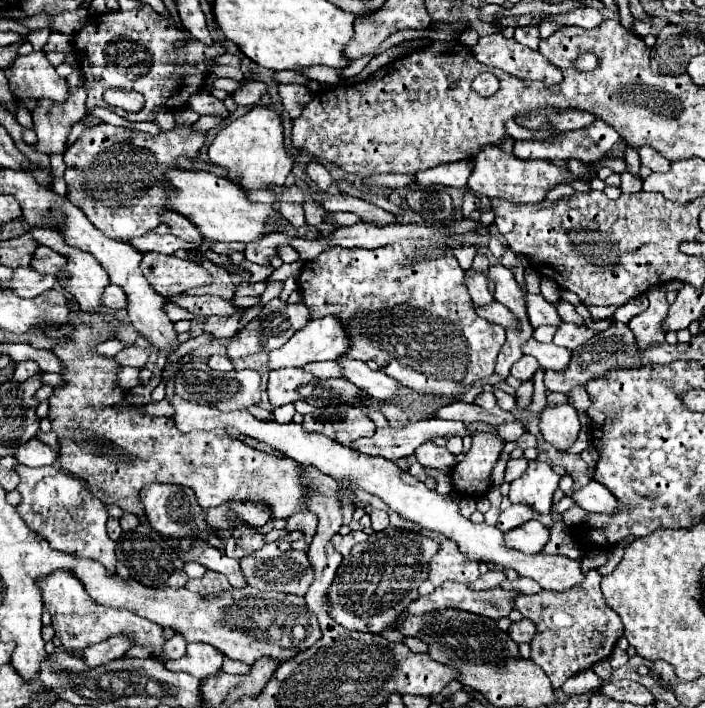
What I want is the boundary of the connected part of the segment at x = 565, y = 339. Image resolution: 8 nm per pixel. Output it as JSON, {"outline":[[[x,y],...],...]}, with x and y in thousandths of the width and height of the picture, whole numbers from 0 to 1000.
{"outline":[[[799,456],[790,465],[784,484],[796,487],[796,490],[804,490],[804,493],[816,493],[824,484],[830,484],[830,479],[835,479],[838,473],[841,473],[838,465],[830,465],[830,462],[821,462],[821,459],[810,459],[810,456]]]}

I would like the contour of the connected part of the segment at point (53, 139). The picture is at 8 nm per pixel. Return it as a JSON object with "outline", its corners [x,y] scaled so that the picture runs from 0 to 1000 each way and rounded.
{"outline":[[[101,123],[98,140],[92,145],[70,145],[70,140],[55,140],[52,151],[47,154],[47,174],[55,202],[50,205],[55,213],[75,219],[92,213],[92,199],[101,185],[101,177],[123,162],[121,154],[121,126]]]}

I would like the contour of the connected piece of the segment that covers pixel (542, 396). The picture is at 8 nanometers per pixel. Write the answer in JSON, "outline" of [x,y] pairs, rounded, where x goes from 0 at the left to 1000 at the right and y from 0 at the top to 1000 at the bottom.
{"outline":[[[765,520],[756,531],[757,552],[755,568],[749,573],[749,578],[756,583],[767,582],[776,572],[776,549],[772,542],[772,525],[769,520]]]}

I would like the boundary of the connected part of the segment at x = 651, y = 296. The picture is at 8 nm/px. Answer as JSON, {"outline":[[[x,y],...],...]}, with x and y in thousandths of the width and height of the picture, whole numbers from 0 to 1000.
{"outline":[[[943,403],[923,405],[918,414],[921,436],[892,453],[892,462],[899,470],[906,494],[915,494],[943,482],[945,469],[938,462],[943,445],[949,442],[949,428],[943,422],[943,414],[946,414]]]}

